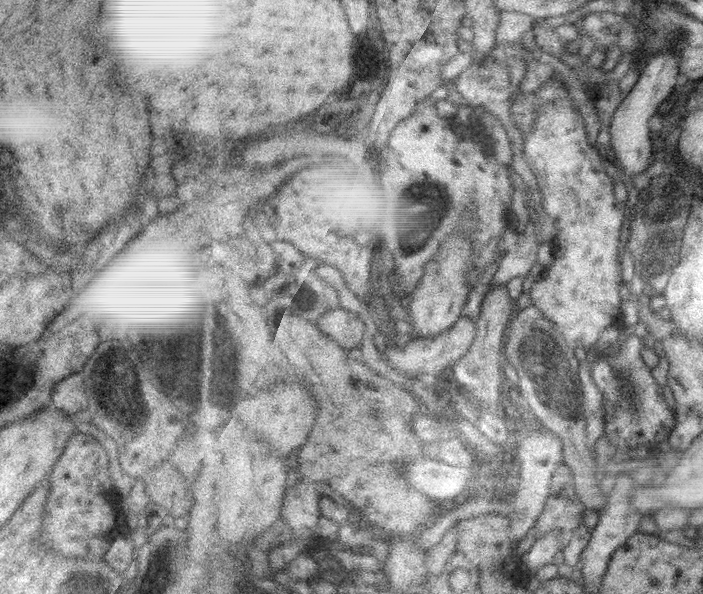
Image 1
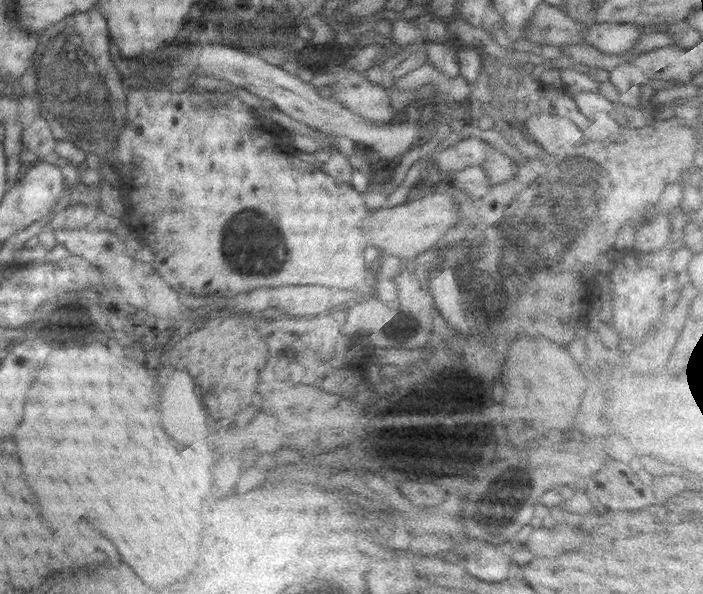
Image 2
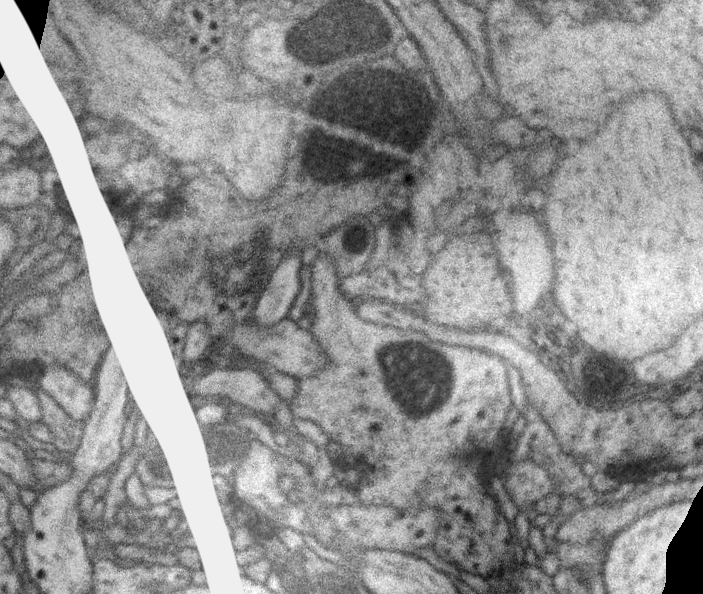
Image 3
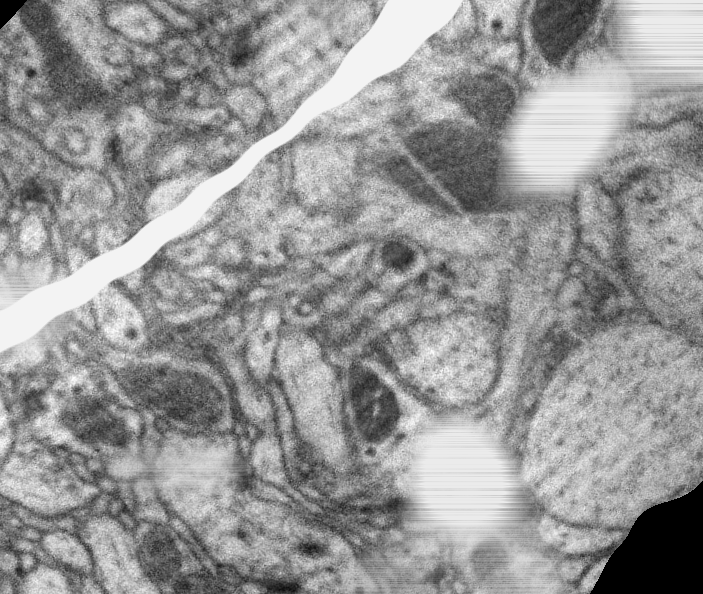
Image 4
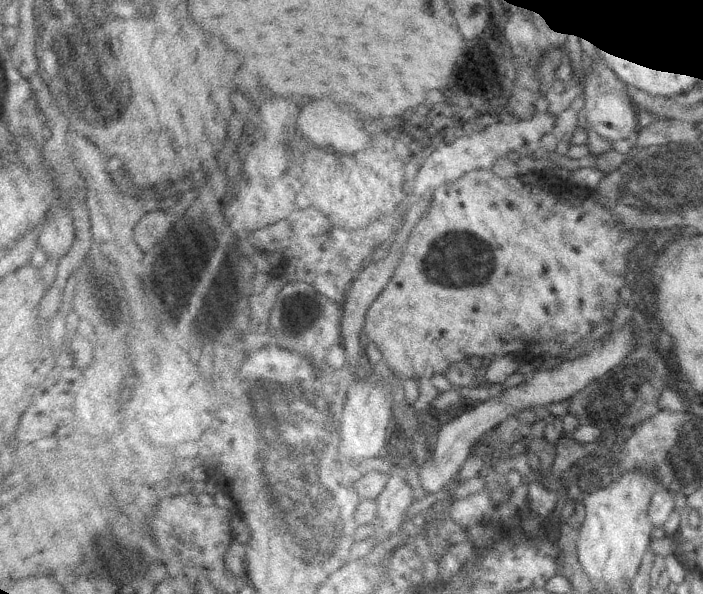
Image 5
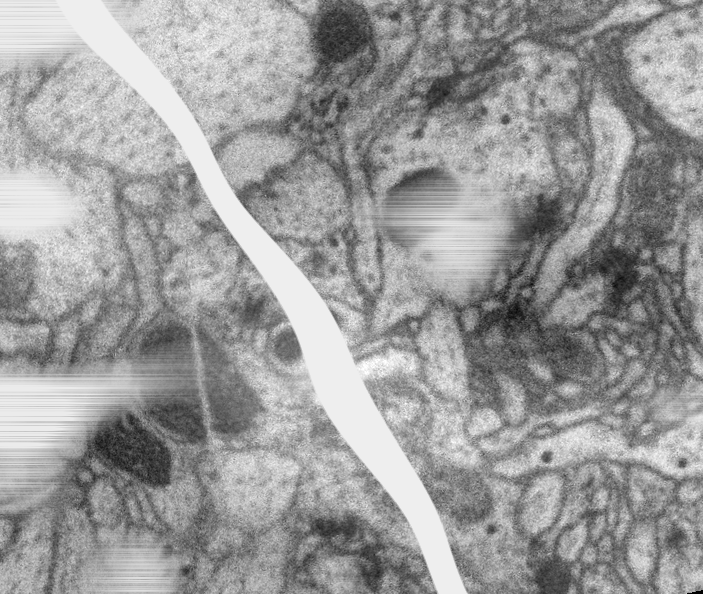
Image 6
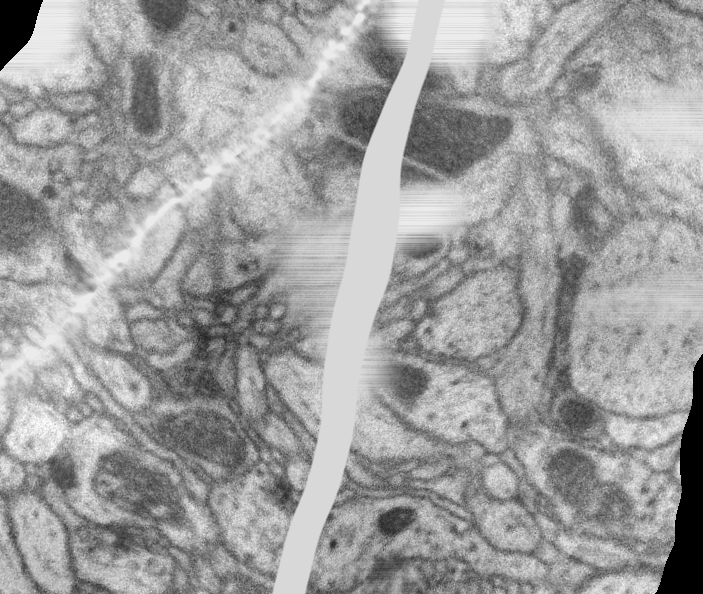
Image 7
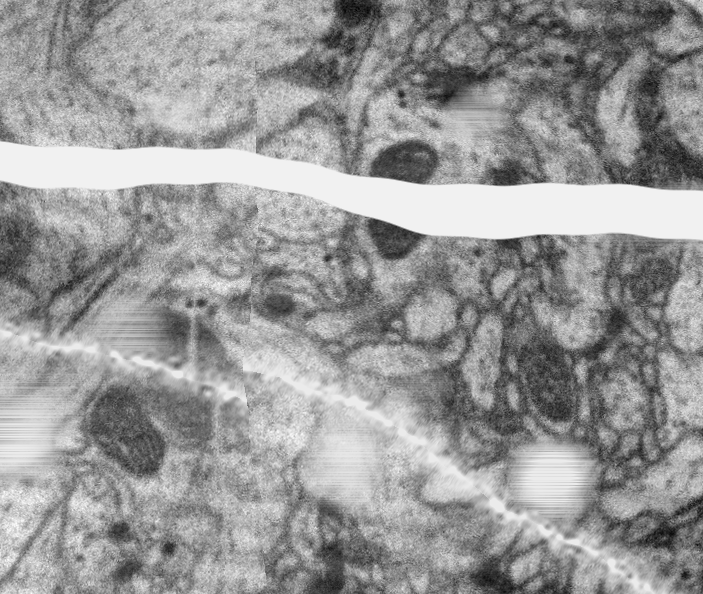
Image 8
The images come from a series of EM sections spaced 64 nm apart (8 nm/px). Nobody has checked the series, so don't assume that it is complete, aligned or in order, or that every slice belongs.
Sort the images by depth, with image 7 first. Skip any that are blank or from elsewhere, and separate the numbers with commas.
7, 4, 1, 8, 3, 6, 2, 5

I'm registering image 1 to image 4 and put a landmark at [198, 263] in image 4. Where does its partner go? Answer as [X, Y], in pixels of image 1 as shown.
[448, 437]

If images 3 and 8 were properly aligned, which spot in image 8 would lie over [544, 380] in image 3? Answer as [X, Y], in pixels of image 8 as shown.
[372, 59]

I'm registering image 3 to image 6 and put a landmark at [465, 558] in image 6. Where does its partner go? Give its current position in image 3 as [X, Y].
[51, 286]

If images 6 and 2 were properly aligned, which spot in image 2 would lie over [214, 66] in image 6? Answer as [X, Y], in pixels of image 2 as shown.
[100, 437]

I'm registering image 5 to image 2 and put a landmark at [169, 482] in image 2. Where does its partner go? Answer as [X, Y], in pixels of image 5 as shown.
[282, 32]

